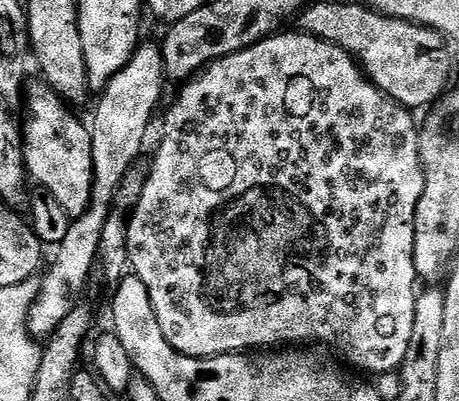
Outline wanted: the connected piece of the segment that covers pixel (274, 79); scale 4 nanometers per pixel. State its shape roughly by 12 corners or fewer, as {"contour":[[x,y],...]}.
{"contour":[[299,29],[183,84],[127,222],[162,337],[395,372],[413,112]]}

